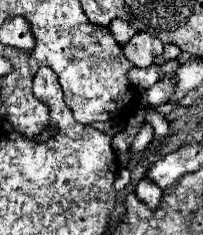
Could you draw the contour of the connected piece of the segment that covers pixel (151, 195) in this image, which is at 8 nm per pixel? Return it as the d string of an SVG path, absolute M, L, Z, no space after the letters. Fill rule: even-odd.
M143 176L143 180L137 184L137 198L145 202L149 208L157 208L161 204L161 196L163 190L157 188L157 184L153 184L147 176Z

